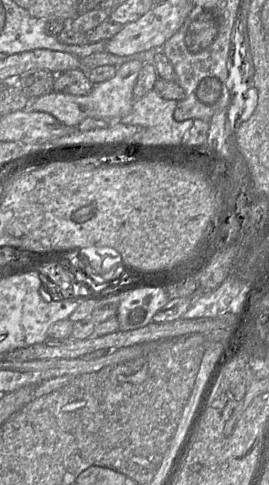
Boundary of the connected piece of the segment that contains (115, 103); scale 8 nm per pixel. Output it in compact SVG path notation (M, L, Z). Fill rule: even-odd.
M142 58L129 59L118 67L113 78L103 83L95 84L88 95L76 96L52 91L37 98L29 99L29 108L34 111L48 113L70 127L77 127L86 118L120 121L132 111L133 88L142 66Z

